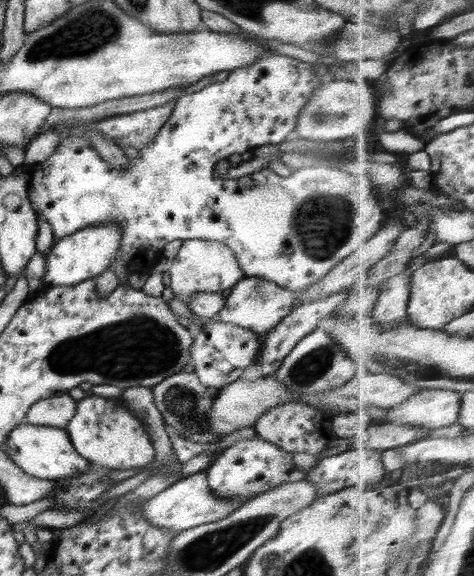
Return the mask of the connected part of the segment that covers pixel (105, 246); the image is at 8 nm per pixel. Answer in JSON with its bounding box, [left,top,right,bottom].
[42,224,121,288]

